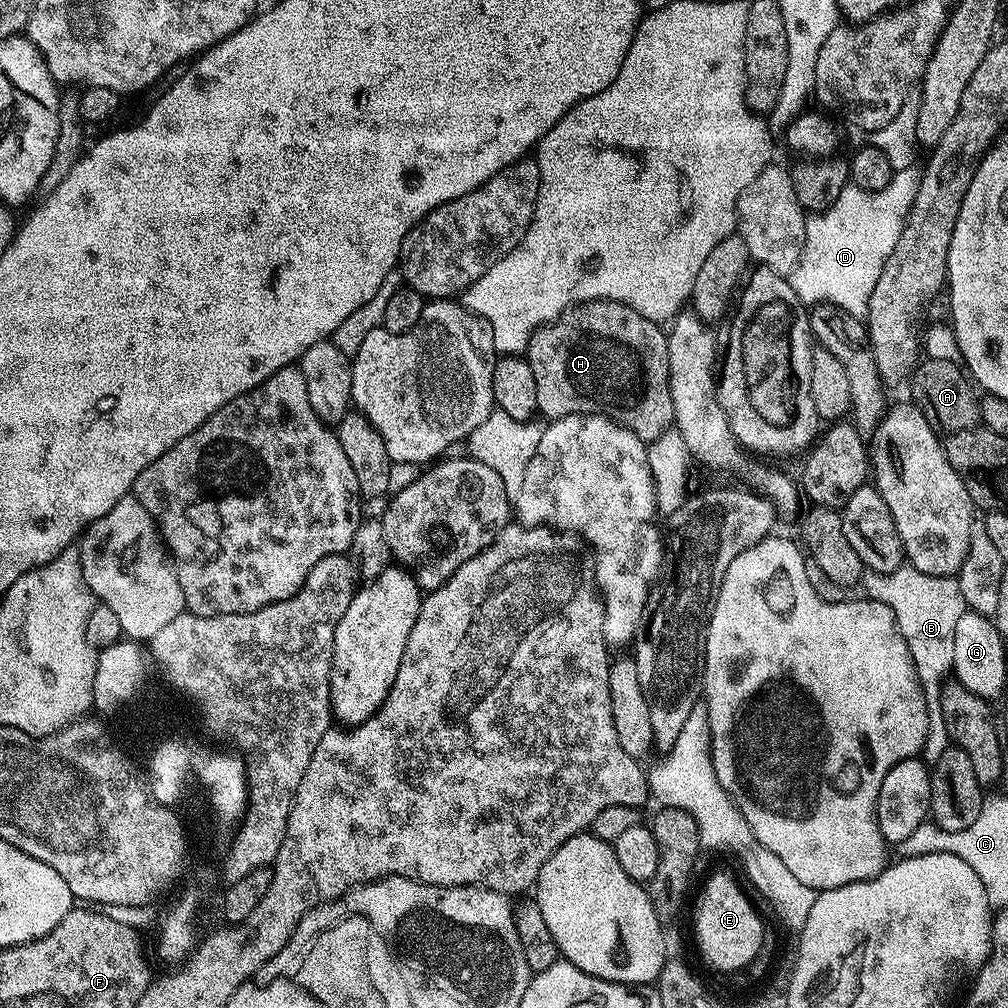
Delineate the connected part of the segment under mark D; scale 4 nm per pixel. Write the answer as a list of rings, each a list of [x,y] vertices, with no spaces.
[[[916,166],[893,172],[892,181],[877,192],[862,190],[857,184],[849,183],[848,187],[842,190],[842,194],[834,198],[830,207],[805,219],[804,249],[795,270],[790,273],[792,289],[804,305],[833,304],[846,310],[846,314],[867,317],[870,294],[874,294],[878,274],[882,274],[882,266],[886,266],[886,258],[890,258],[894,245],[898,242],[898,234],[902,234],[908,220],[908,211],[914,206],[920,174],[921,169]]]

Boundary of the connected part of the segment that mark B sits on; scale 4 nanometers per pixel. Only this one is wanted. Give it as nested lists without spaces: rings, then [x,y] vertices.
[[[902,566],[893,572],[865,571],[863,588],[863,595],[867,599],[882,602],[882,606],[890,606],[890,610],[894,610],[896,624],[910,650],[910,658],[916,667],[916,679],[922,686],[928,707],[928,733],[922,756],[925,761],[934,762],[942,750],[950,747],[946,722],[942,722],[940,690],[944,684],[943,676],[952,672],[954,630],[958,627],[958,618],[962,618],[966,611],[962,586],[956,576],[922,574],[922,570]]]

